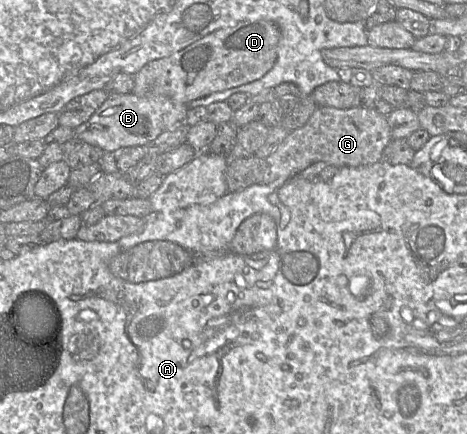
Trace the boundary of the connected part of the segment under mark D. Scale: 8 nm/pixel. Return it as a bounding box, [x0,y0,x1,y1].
[133,19,281,103]

